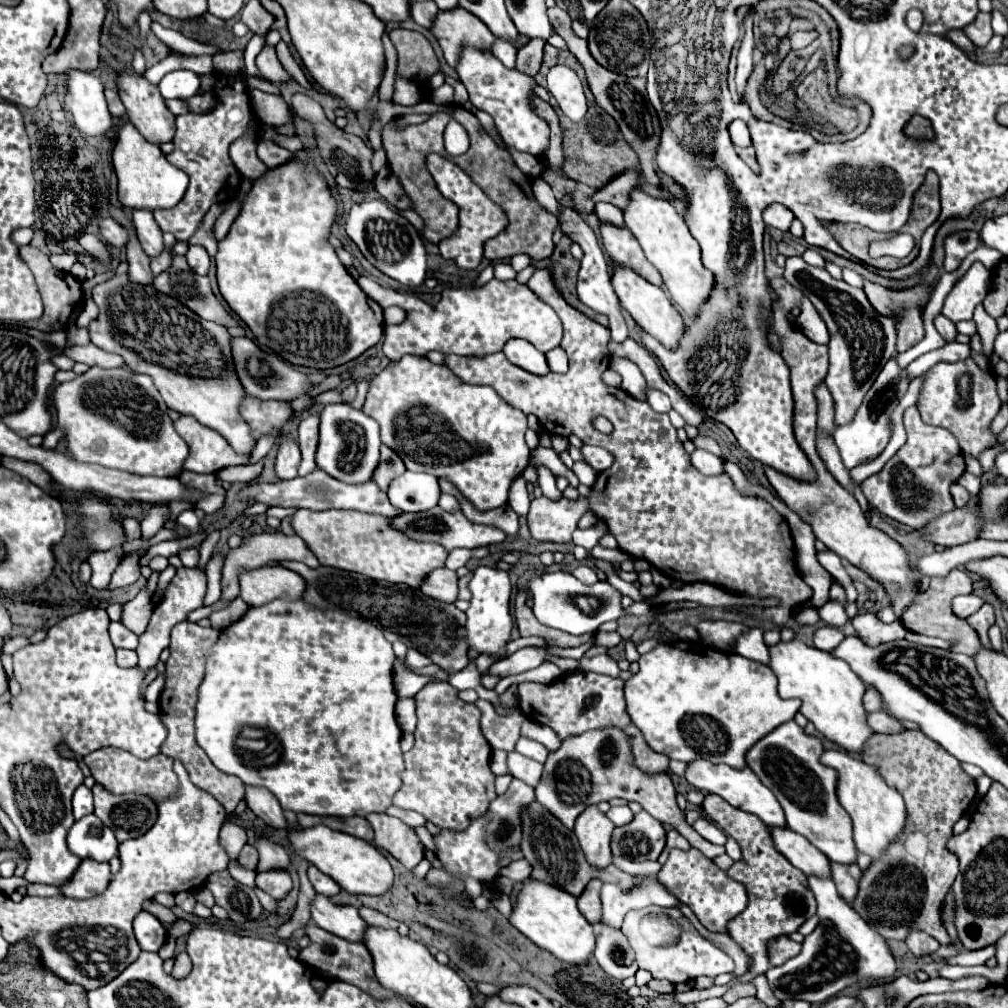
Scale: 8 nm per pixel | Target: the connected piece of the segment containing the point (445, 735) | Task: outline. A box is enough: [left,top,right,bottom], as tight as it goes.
[394,679,496,829]

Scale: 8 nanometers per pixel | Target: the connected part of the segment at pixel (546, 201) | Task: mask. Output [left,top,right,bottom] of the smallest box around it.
[532,177,560,217]

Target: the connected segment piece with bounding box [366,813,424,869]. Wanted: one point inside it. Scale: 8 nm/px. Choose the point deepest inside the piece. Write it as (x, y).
(392, 835)

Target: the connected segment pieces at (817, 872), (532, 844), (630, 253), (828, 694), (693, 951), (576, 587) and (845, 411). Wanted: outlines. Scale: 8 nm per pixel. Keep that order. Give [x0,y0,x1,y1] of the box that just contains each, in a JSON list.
[[770,827,830,879],[520,801,598,895],[600,223,664,287],[770,641,874,753],[622,907,734,983],[528,571,624,635],[784,257,896,425]]

